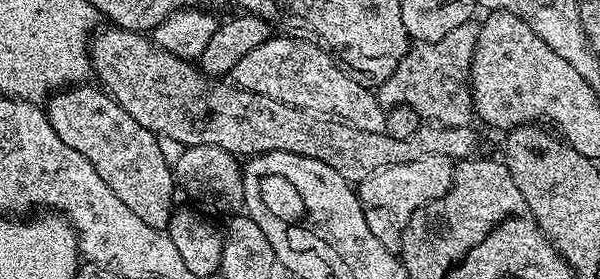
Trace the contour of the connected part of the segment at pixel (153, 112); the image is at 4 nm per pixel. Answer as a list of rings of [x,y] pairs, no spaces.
[[[107,28],[103,33],[95,32],[90,41],[93,76],[102,80],[101,88],[137,123],[159,139],[175,141],[178,147],[211,145],[242,159],[276,151],[295,153],[328,163],[336,175],[351,183],[368,179],[368,175],[384,167],[408,163],[424,155],[469,159],[479,152],[478,137],[470,125],[448,127],[426,123],[408,139],[392,139],[384,131],[360,131],[346,121],[297,109],[251,89],[211,83],[191,62],[164,51],[145,32]]]

